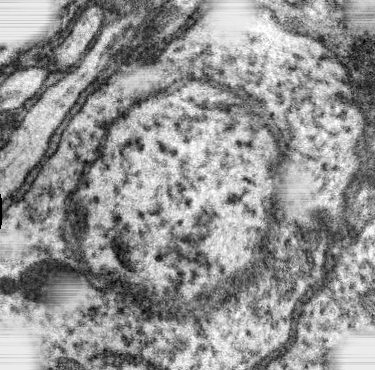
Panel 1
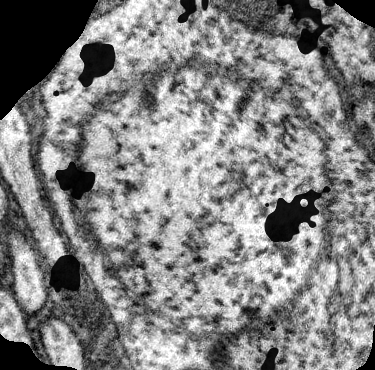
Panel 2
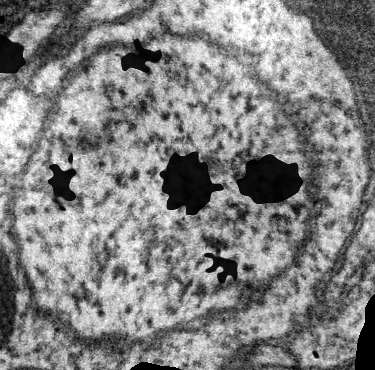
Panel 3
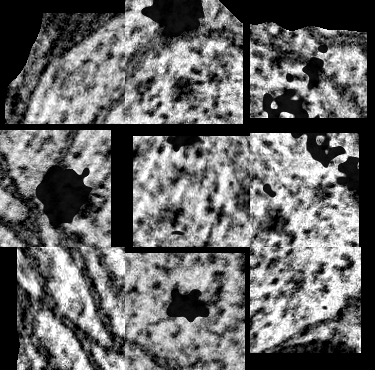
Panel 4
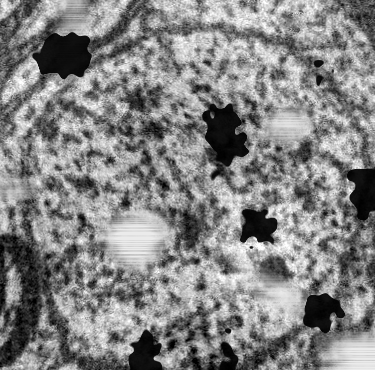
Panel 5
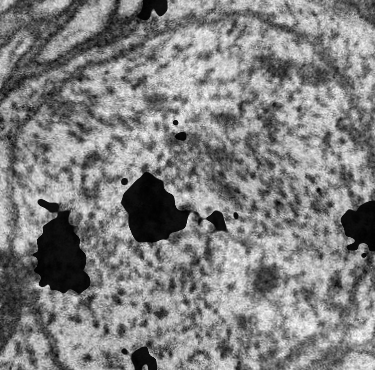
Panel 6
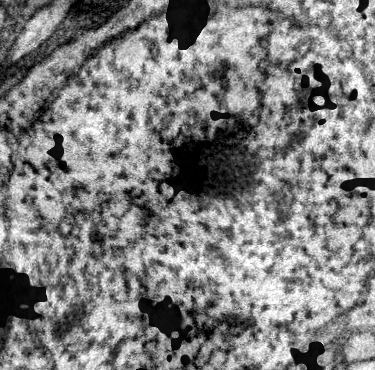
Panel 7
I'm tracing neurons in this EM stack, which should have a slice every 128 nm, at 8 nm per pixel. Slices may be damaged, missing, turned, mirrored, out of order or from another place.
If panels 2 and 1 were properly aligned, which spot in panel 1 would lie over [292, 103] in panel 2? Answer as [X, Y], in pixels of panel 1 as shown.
[305, 235]

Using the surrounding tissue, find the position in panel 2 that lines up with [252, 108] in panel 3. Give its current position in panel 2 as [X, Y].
[176, 63]

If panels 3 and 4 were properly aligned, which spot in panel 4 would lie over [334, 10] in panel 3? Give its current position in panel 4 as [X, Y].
[69, 27]

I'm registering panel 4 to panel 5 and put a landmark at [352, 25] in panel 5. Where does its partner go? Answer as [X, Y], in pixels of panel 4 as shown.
[85, 30]

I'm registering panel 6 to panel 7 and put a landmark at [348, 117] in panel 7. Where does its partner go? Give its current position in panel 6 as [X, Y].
[340, 123]

